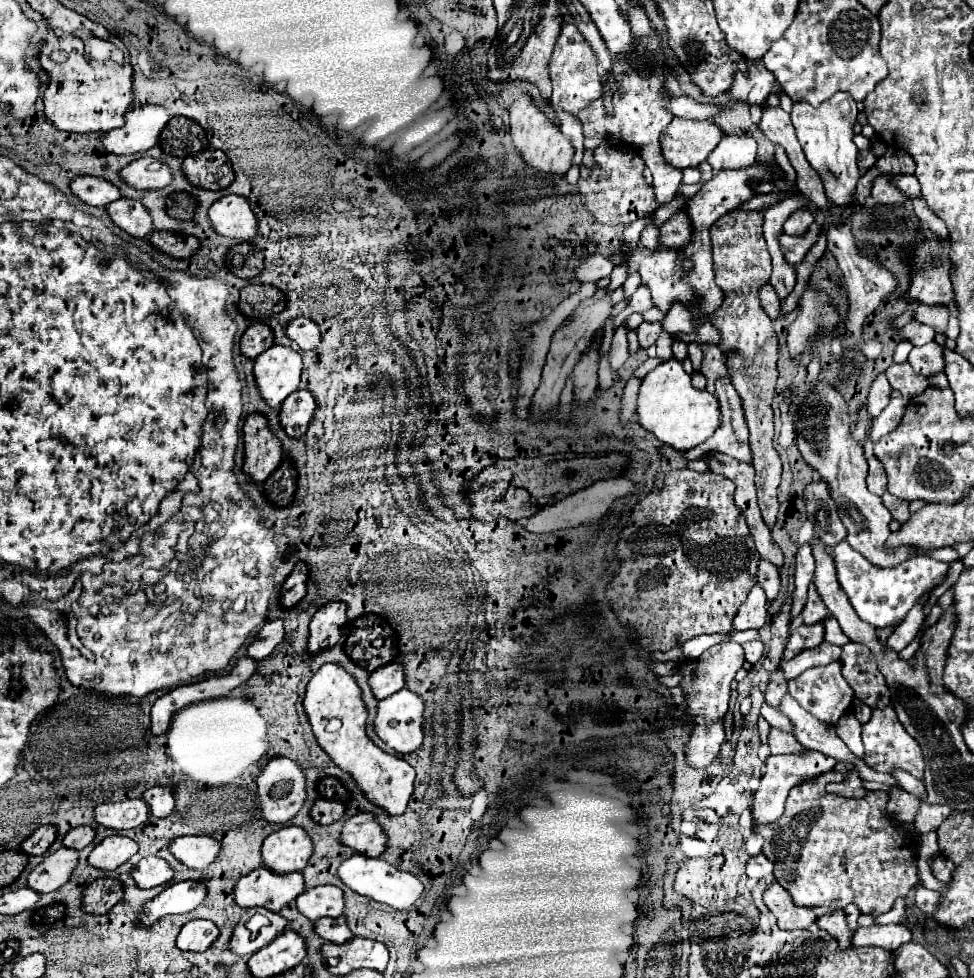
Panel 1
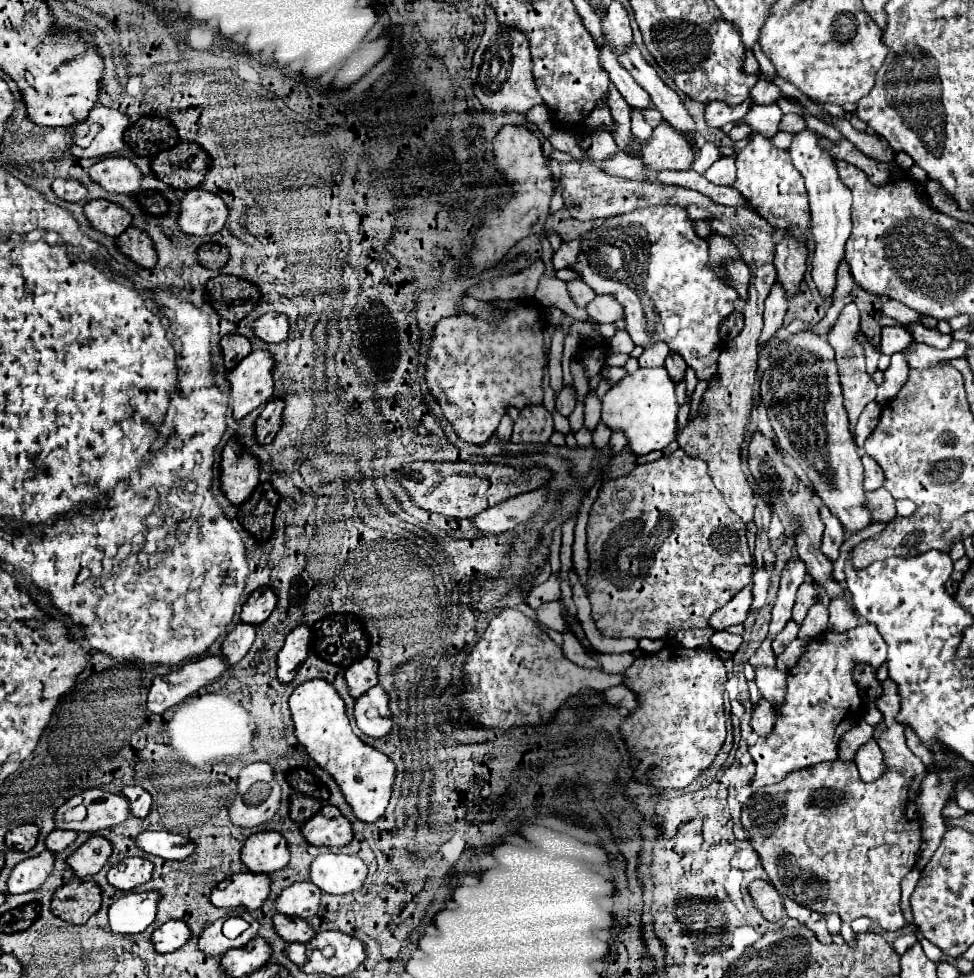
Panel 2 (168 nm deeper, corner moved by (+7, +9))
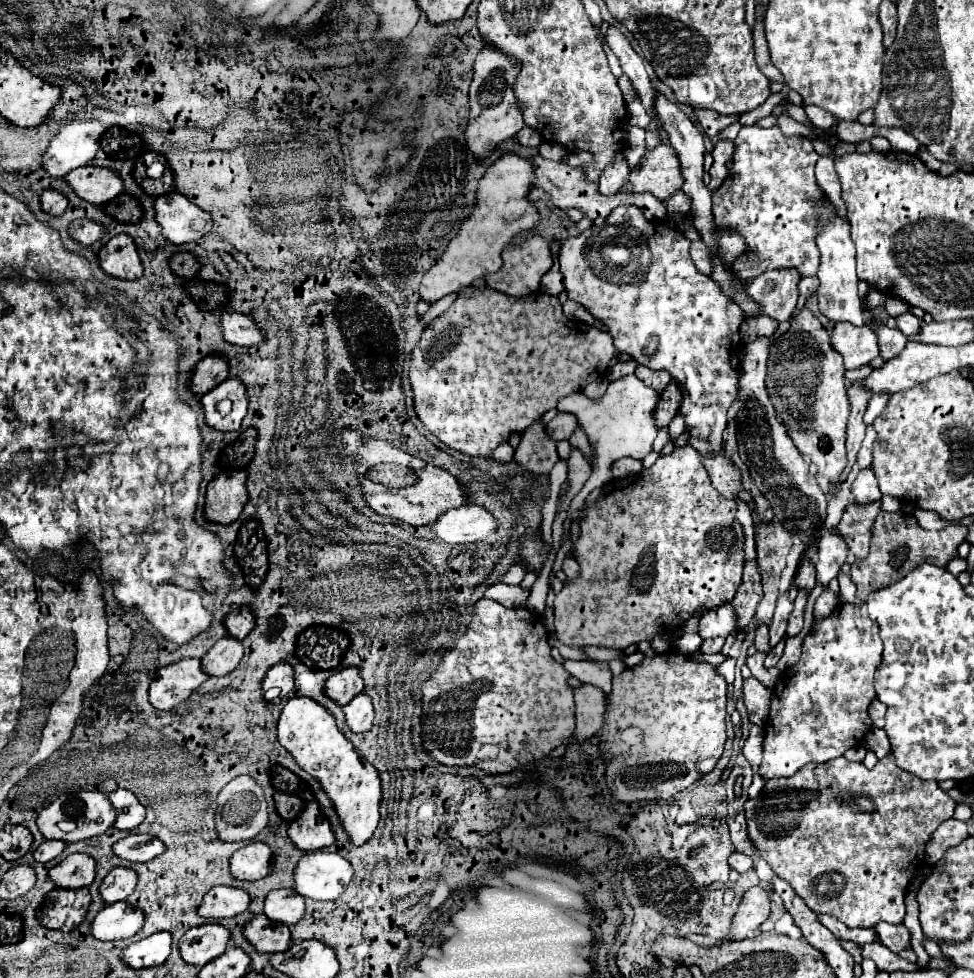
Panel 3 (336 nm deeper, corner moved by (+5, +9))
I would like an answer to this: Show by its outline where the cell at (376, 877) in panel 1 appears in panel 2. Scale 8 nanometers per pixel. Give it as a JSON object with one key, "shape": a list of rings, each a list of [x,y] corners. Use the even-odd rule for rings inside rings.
{"shape":[[[324,853],[312,861],[310,881],[328,895],[344,895],[362,887],[368,867],[362,859],[342,853]]]}

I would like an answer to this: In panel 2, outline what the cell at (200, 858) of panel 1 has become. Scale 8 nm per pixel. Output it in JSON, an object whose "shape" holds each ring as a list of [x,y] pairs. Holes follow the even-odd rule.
{"shape":[[[144,831],[136,837],[136,847],[148,855],[170,861],[182,861],[194,851],[188,839],[182,841],[182,835],[174,835],[168,831]]]}

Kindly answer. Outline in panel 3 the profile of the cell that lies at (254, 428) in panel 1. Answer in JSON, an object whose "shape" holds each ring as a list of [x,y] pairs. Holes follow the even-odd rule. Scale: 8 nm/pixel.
{"shape":[[[224,471],[208,483],[206,517],[218,523],[232,523],[238,519],[248,503],[248,471]]]}

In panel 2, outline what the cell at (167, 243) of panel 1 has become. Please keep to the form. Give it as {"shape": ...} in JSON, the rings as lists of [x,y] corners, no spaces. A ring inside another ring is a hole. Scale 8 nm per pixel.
{"shape":[[[128,227],[122,235],[118,235],[116,247],[120,249],[120,253],[130,257],[136,265],[144,269],[152,269],[156,265],[156,251],[152,239],[136,227]]]}

